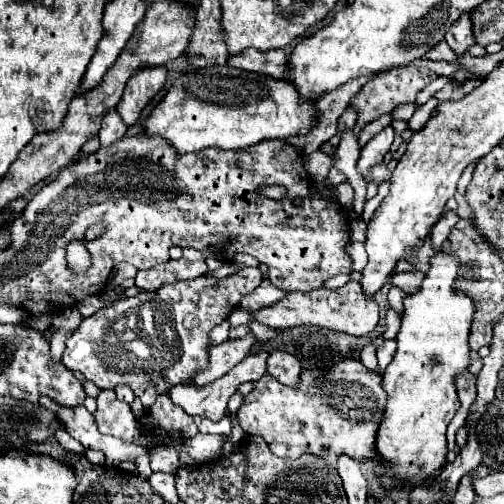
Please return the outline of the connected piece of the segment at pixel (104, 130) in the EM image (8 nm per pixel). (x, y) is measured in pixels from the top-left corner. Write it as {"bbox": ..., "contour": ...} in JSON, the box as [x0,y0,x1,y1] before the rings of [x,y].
{"bbox":[99,110,127,146],"contour":[[[111,110],[111,114],[107,114],[107,118],[103,118],[103,126],[99,130],[99,140],[101,146],[111,146],[113,142],[121,140],[127,132],[127,126],[123,126],[123,122],[119,122],[119,114],[117,110]]]}

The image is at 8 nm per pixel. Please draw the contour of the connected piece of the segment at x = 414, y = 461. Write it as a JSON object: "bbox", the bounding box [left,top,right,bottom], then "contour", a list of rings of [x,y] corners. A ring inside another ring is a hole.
{"bbox":[375,212,475,496],"contour":[[[455,212],[443,214],[437,224],[431,228],[431,244],[435,250],[435,256],[431,258],[431,268],[421,284],[421,290],[413,296],[405,298],[405,316],[401,320],[401,330],[397,334],[397,354],[393,362],[385,368],[383,372],[383,390],[387,392],[387,404],[385,404],[385,414],[381,418],[379,430],[377,430],[377,440],[375,440],[375,450],[379,456],[381,468],[375,468],[377,476],[381,478],[383,492],[389,496],[391,490],[397,490],[401,486],[417,488],[423,484],[429,484],[441,474],[441,468],[447,464],[447,426],[451,418],[455,416],[459,408],[459,398],[455,392],[455,374],[467,370],[469,366],[469,328],[471,328],[471,318],[475,316],[475,304],[471,298],[465,298],[463,294],[453,292],[453,282],[457,278],[457,260],[451,254],[443,254],[441,244],[447,240],[447,234],[451,228],[459,222],[459,216]],[[437,356],[439,364],[433,364],[431,358]]]}

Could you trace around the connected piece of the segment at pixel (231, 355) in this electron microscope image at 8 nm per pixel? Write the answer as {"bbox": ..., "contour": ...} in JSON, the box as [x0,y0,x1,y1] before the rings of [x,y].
{"bbox":[193,332,255,386],"contour":[[[249,332],[243,338],[235,338],[235,340],[227,340],[219,346],[211,346],[209,348],[209,366],[207,370],[201,370],[199,374],[195,374],[193,384],[195,386],[203,386],[207,382],[213,382],[221,376],[225,376],[235,364],[239,364],[253,348],[255,344],[255,336]]]}

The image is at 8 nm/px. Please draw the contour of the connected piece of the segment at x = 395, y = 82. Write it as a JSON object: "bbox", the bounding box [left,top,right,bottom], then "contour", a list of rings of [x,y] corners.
{"bbox":[351,66,437,134],"contour":[[[405,66],[405,68],[393,68],[385,74],[379,74],[375,78],[371,78],[367,82],[367,86],[363,86],[363,90],[351,100],[351,106],[357,110],[357,124],[353,128],[355,134],[359,134],[363,130],[363,126],[375,118],[379,118],[381,114],[391,114],[397,106],[405,104],[405,100],[415,100],[417,94],[437,76],[431,74],[425,68],[415,68],[415,66]]]}

